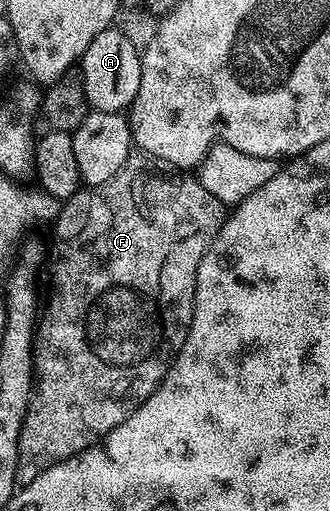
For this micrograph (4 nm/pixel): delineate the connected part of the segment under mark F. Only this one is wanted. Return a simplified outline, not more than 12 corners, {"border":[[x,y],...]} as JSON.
{"border":[[148,171],[63,200],[17,484],[186,341],[226,204]]}

